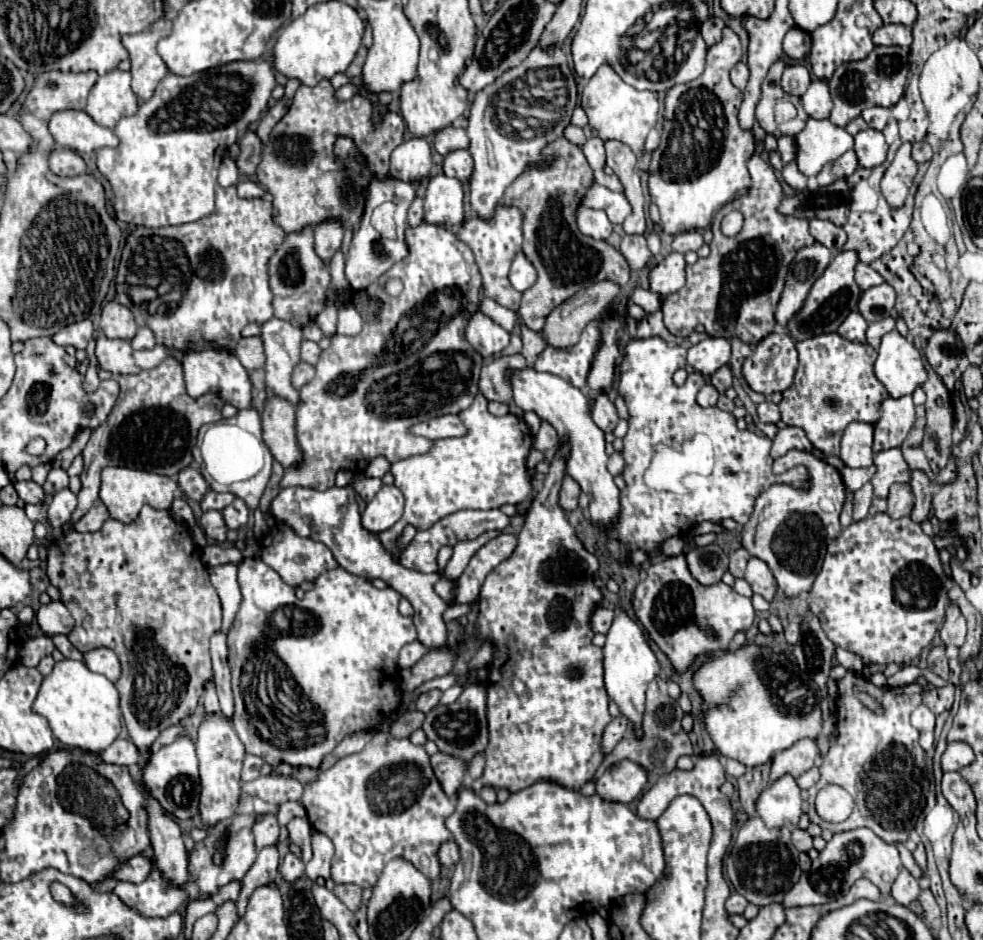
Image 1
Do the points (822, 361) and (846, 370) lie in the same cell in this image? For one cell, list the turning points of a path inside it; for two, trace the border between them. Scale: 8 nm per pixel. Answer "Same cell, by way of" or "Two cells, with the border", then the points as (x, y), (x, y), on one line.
Same cell, by way of (846, 369)

